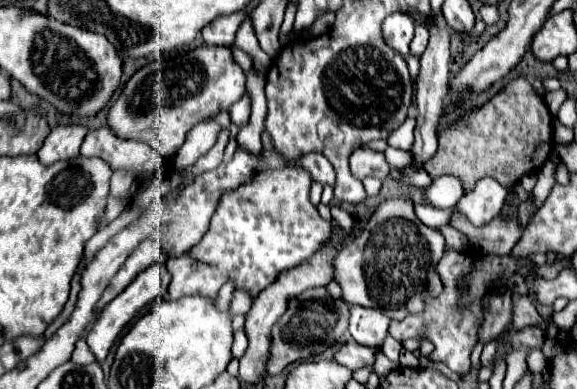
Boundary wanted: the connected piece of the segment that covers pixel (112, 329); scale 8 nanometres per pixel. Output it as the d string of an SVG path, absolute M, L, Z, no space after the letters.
M154 263L154 265L150 265L146 271L142 271L114 301L110 301L108 305L104 305L104 307L100 309L100 313L98 313L98 317L96 317L96 323L90 325L88 335L86 335L86 343L88 343L90 351L96 355L96 359L98 359L100 363L106 359L106 355L108 355L108 351L110 351L114 339L116 339L118 333L124 329L124 325L128 325L144 305L162 299L162 297L166 295L166 291L168 291L168 283L170 283L170 273L168 273L166 265L164 265L164 263Z

